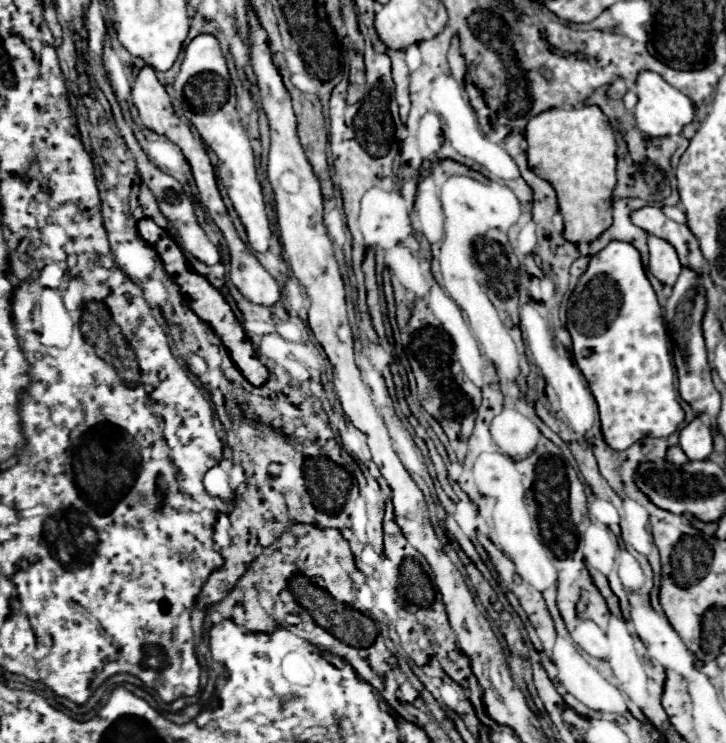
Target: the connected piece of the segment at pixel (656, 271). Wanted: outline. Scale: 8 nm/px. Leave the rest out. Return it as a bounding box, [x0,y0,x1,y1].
[647,236,683,286]

